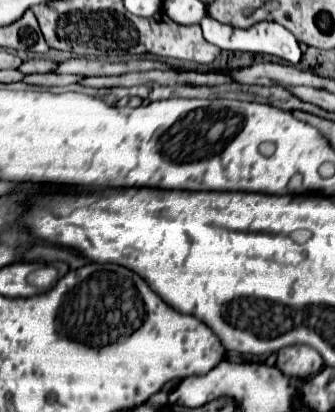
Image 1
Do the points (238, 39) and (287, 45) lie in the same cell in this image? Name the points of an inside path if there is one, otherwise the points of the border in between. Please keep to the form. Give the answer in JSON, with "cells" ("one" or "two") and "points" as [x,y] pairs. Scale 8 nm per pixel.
{"cells":"one","points":[[264,40]]}

